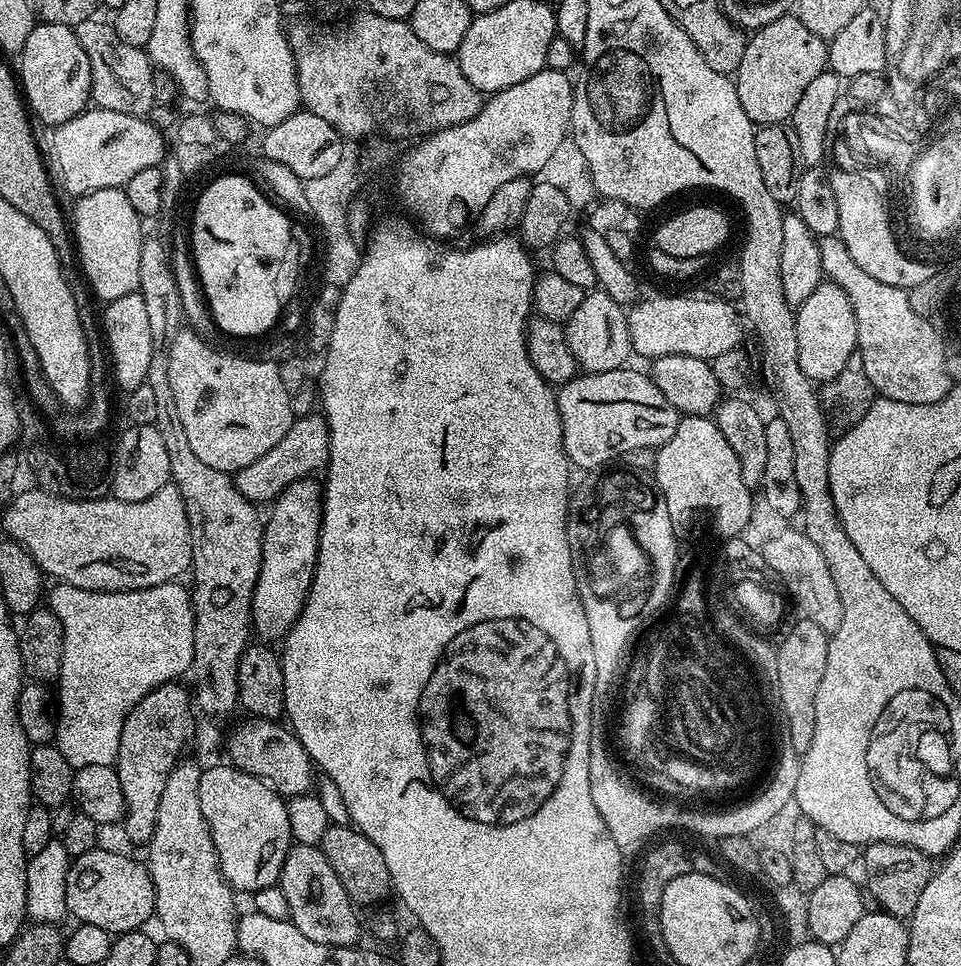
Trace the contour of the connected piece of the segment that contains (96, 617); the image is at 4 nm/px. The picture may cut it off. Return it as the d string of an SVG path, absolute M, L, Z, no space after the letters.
M173 582L170 584L159 584L149 588L139 588L129 592L91 592L82 590L78 586L57 583L56 589L52 593L49 591L46 596L47 607L51 608L54 614L58 614L58 622L62 622L64 631L64 645L62 646L62 666L60 667L60 678L58 687L60 687L60 704L58 700L58 715L56 716L56 735L54 743L56 748L66 758L66 762L72 764L73 769L82 766L106 766L107 764L115 765L116 755L118 754L118 742L122 734L122 726L134 710L134 706L150 690L154 690L163 684L171 684L181 679L180 675L187 673L192 666L194 658L194 624L195 610L192 608L192 597L189 589L183 588L183 583Z

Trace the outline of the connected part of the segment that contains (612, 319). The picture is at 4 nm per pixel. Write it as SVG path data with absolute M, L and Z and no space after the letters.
M592 290L585 295L582 306L564 324L564 333L577 365L585 373L623 368L629 363L628 356L633 355L628 313L603 290Z

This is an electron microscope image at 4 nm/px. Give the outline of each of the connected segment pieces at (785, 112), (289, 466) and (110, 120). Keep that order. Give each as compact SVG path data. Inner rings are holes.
M796 14L778 18L755 29L747 37L742 62L736 68L734 79L738 90L738 102L742 102L742 110L746 110L753 125L783 124L791 117L794 106L798 106L798 101L806 91L806 86L810 86L810 82L814 82L814 78L818 78L818 74L828 68L828 45L829 41L814 34L814 30L809 30Z
M323 415L304 416L293 419L290 430L286 430L286 434L282 434L282 442L278 442L278 446L274 446L270 450L266 450L266 454L262 454L262 458L258 458L258 462L250 462L250 466L241 468L235 473L234 481L242 495L246 499L255 502L257 505L267 505L269 502L281 496L290 485L299 480L309 479L313 475L315 468L323 469L328 463L328 421Z
M85 110L83 112L78 113L74 118L70 118L70 122L66 122L65 124L57 124L55 125L54 131L56 132L52 136L52 160L54 163L56 163L56 172L55 175L58 177L60 175L60 180L62 183L64 183L64 188L66 191L69 192L70 195L72 195L72 198L79 198L88 192L93 192L94 190L102 190L103 188L123 188L124 185L128 184L130 182L130 178L134 178L134 174L138 174L138 170L146 170L147 168L160 168L161 165L163 165L165 159L166 159L166 153L164 153L164 136L162 133L159 132L158 129L155 128L154 125L151 124L151 119L145 118L143 116L127 116L126 114L114 114L113 112L101 112L99 110Z

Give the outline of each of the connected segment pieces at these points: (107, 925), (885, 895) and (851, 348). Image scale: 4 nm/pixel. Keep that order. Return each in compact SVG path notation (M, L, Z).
M95 848L75 857L68 867L66 904L69 915L79 923L101 927L113 936L141 929L155 915L155 888L147 865L131 855L118 855Z
M874 842L867 845L862 852L863 883L880 903L881 912L887 912L899 918L910 918L922 890L930 882L934 871L933 861L922 850L894 842Z
M825 282L806 298L795 309L796 329L798 330L798 366L802 368L802 374L814 382L823 382L830 378L838 378L842 370L846 370L846 362L857 355L858 349L858 322L854 322L854 306L850 306L850 298L843 292L838 285L831 282Z

